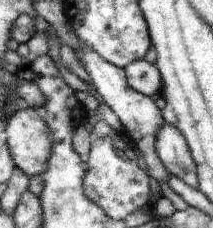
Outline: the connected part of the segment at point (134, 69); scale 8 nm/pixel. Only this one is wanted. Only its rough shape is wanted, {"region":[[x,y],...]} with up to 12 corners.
{"region":[[137,59],[124,67],[135,91],[160,94],[156,63]]}

